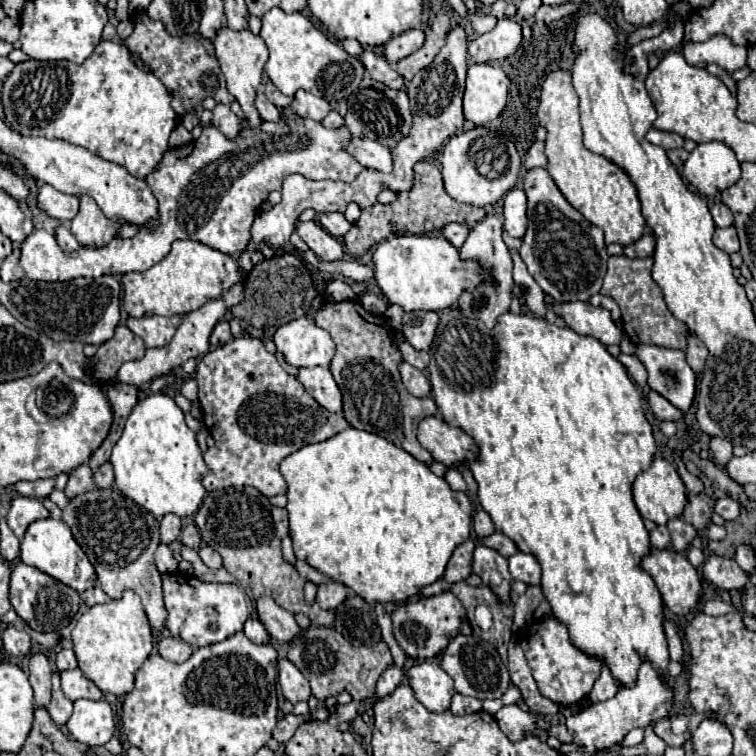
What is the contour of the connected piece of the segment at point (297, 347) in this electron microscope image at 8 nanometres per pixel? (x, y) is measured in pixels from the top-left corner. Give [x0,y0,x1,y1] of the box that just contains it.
[274,317,334,367]

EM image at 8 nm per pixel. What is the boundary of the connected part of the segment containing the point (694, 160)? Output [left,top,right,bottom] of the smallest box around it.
[682,143,740,197]

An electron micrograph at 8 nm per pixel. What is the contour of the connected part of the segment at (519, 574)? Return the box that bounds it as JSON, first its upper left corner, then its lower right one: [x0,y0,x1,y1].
[508,551,542,585]

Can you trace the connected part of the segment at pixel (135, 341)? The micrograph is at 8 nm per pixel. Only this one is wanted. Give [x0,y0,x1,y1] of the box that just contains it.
[90,325,146,383]

